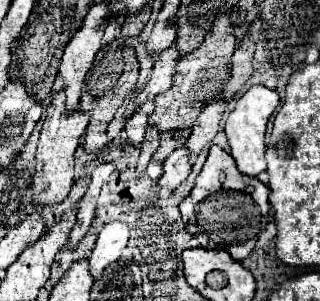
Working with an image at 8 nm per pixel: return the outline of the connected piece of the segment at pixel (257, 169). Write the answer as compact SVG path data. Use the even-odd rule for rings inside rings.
M253 85L235 105L235 109L229 113L225 123L225 133L231 145L231 157L237 163L237 169L243 175L257 177L267 169L265 163L265 129L267 121L273 115L273 111L279 105L279 93L273 89L267 89L265 85Z

